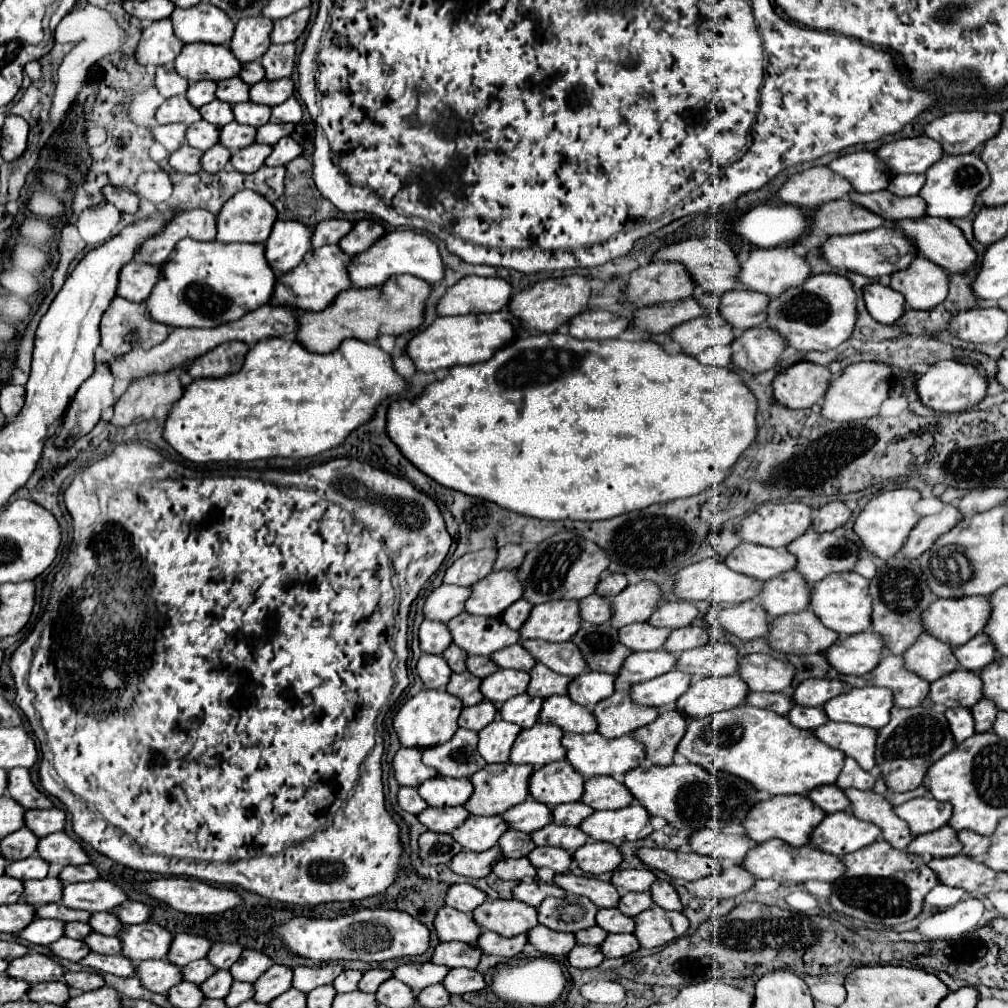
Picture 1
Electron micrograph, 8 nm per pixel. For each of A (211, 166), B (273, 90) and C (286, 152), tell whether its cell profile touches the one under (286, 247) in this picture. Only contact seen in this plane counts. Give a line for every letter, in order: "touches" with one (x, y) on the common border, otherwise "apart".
A: apart
B: apart
C: apart

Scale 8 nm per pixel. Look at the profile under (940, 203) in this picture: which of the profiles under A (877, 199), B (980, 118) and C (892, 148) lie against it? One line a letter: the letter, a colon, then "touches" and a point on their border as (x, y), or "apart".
A: touches (924, 202)
B: touches (958, 154)
C: touches (932, 163)

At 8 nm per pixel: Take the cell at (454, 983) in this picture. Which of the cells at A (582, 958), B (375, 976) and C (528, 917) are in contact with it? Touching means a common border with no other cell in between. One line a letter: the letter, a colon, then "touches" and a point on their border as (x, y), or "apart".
A: apart
B: apart
C: apart

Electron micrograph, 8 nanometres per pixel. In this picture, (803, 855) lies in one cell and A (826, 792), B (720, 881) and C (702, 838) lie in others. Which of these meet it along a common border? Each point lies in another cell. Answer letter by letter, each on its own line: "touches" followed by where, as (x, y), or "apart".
A: apart
B: touches (749, 871)
C: touches (746, 854)

